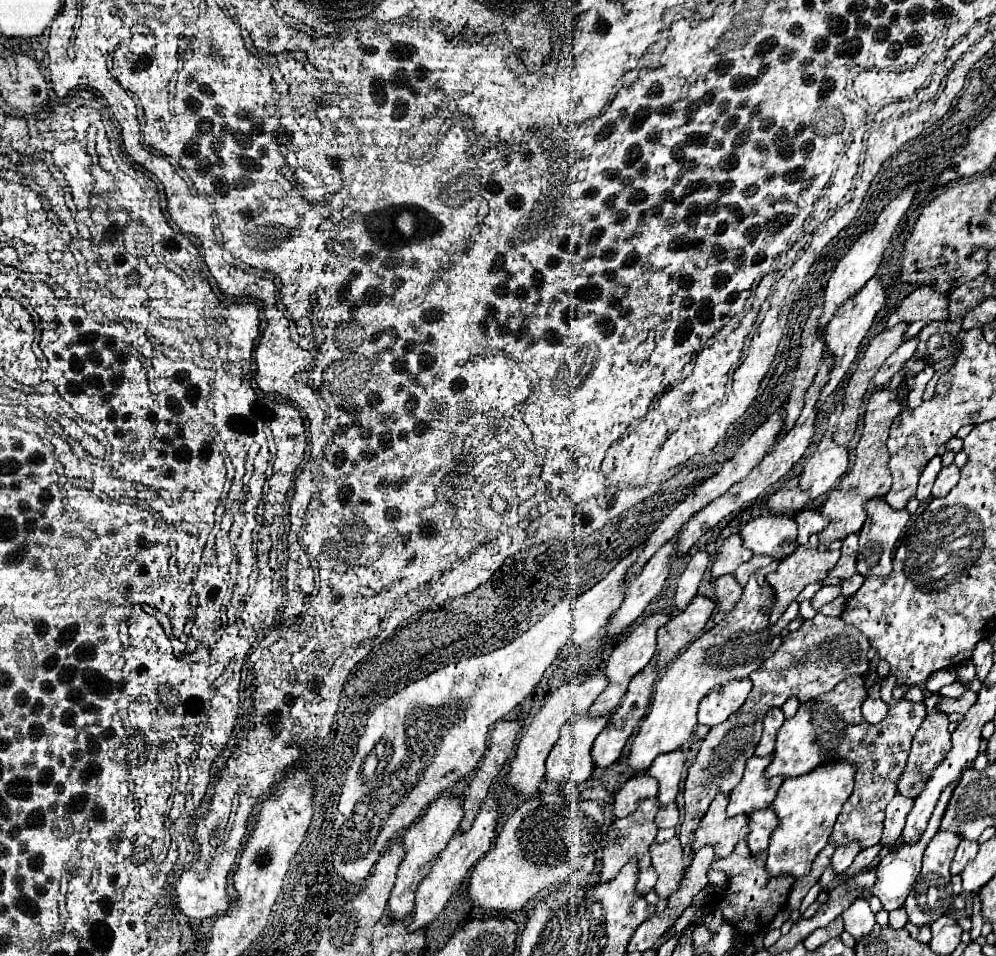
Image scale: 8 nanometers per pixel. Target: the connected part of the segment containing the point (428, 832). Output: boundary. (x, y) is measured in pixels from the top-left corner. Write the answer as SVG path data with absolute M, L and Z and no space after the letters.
M454 795L448 797L440 797L436 799L436 803L432 803L432 807L428 807L426 815L414 823L402 837L402 845L406 849L406 855L398 867L398 875L396 875L396 885L392 889L390 901L388 901L388 911L392 913L392 919L404 919L412 913L414 907L414 891L420 883L420 879L424 879L424 871L428 871L428 867L432 865L432 859L448 845L450 837L454 835L454 831L458 829L458 823L462 819L462 801Z

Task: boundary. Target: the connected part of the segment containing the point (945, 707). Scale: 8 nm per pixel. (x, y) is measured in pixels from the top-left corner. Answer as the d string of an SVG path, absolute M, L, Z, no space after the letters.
M966 691L966 693L964 693L962 697L958 697L958 699L944 697L944 699L938 703L938 709L940 709L940 711L946 711L946 715L950 715L950 713L962 713L962 715L966 715L968 709L976 703L976 699L978 699L978 695L976 695L974 691Z

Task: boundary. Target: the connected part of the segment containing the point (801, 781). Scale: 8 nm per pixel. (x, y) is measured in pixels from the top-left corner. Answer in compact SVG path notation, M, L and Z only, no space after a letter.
M836 763L832 767L818 767L802 777L784 779L772 801L772 811L778 817L778 827L770 835L766 871L772 877L790 875L794 879L806 877L810 865L820 849L826 847L828 835L842 809L842 803L850 797L854 787L854 767L850 763Z

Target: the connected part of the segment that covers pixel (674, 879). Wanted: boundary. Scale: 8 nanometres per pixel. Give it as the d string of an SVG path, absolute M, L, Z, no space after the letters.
M672 837L666 843L652 843L650 857L652 857L652 867L658 873L658 883L654 891L660 899L668 899L670 893L678 887L682 873L686 869L678 837Z

